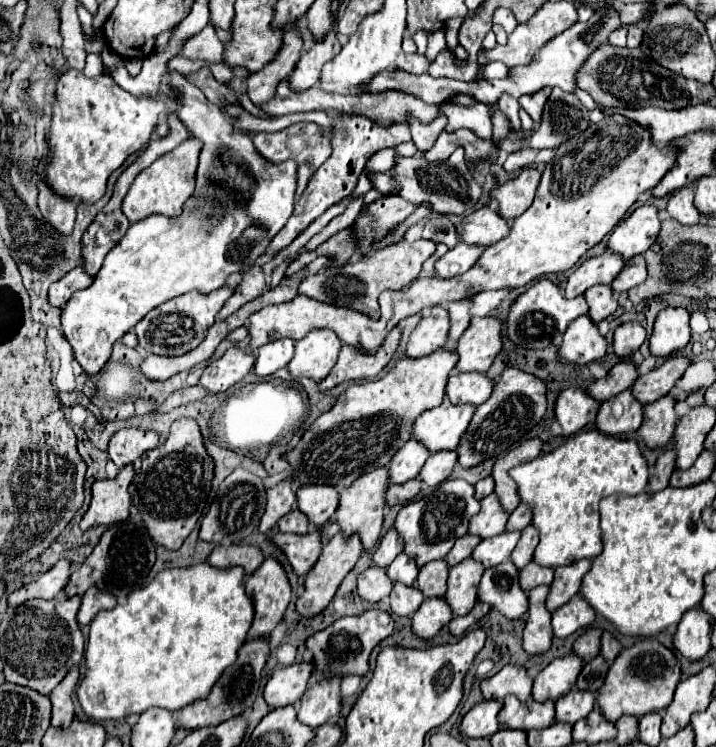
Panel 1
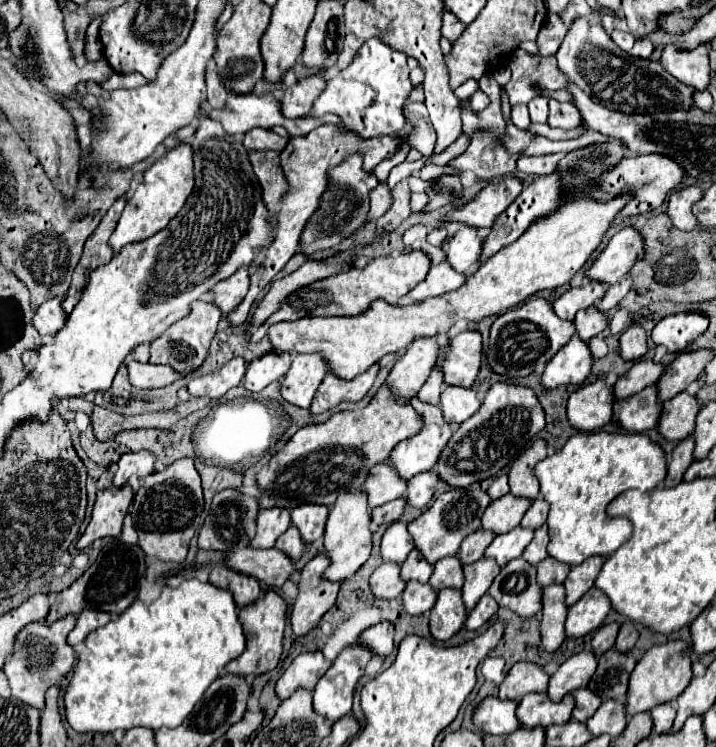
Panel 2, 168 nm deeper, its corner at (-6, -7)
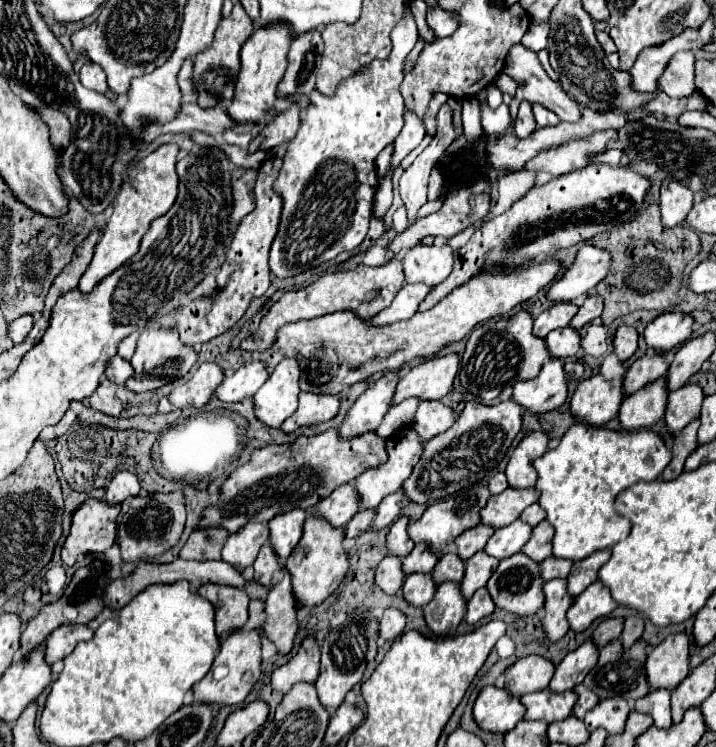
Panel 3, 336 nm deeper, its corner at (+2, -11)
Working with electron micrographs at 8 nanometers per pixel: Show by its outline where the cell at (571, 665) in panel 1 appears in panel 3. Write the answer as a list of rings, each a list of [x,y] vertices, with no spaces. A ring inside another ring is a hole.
[[[586,640],[582,646],[578,646],[574,652],[566,654],[564,660],[556,666],[554,678],[550,682],[552,692],[566,692],[574,686],[582,684],[584,676],[594,668],[598,662],[598,648],[594,640]]]

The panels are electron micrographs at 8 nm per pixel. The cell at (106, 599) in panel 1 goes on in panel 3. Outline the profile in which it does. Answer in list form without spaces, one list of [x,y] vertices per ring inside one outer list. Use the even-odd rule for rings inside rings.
[[[74,624],[68,628],[58,628],[56,632],[52,632],[52,636],[48,636],[46,640],[46,652],[44,652],[44,660],[46,664],[54,664],[58,660],[64,660],[78,642],[86,642],[92,640],[94,632],[82,624]]]

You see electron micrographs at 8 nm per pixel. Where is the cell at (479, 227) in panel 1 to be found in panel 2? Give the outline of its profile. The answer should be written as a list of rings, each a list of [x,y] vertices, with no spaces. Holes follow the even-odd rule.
[[[460,226],[454,236],[450,234],[442,246],[442,250],[446,252],[446,262],[450,262],[452,268],[460,272],[472,274],[478,268],[484,240],[486,238],[480,236],[480,230],[472,226]]]

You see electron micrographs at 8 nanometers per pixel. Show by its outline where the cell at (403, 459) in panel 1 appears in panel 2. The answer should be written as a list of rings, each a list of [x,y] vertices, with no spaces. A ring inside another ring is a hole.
[[[390,460],[378,464],[372,468],[368,480],[364,482],[364,492],[368,492],[368,506],[376,508],[390,500],[402,498],[406,494],[410,480],[404,480],[396,468],[390,464]]]

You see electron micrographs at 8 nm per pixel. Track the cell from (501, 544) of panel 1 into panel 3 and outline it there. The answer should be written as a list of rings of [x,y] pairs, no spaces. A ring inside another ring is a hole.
[[[514,520],[512,524],[508,524],[504,528],[498,528],[492,534],[492,538],[488,540],[484,550],[490,556],[502,560],[502,558],[508,558],[508,556],[520,552],[522,546],[530,540],[530,536],[532,536],[532,526],[528,526],[522,520]]]

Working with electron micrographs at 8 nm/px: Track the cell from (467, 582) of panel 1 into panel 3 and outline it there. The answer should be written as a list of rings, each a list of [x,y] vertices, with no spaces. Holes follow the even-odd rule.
[[[484,550],[476,552],[472,558],[466,560],[466,574],[462,578],[462,594],[464,598],[472,598],[472,594],[486,586],[488,578],[492,576],[492,572],[496,570],[500,560],[496,560],[494,556],[488,556]]]

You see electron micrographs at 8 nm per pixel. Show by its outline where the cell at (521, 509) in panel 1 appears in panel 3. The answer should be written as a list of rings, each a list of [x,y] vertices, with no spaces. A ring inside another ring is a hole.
[[[538,502],[530,504],[530,506],[522,512],[522,516],[520,516],[520,520],[524,520],[524,522],[526,522],[526,524],[530,524],[530,526],[540,524],[544,518],[546,518],[546,512],[538,506]]]

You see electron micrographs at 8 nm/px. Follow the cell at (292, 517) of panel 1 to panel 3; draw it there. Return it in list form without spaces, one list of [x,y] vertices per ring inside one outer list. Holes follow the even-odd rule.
[[[264,544],[260,548],[260,554],[254,562],[254,582],[270,588],[272,586],[272,576],[276,572],[282,572],[282,564],[276,562],[276,554],[272,552],[272,548],[268,544]]]

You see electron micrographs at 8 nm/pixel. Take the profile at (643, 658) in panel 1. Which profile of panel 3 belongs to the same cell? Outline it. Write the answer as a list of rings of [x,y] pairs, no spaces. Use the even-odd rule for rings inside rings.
[[[686,634],[668,636],[660,642],[646,660],[646,676],[652,690],[676,688],[690,672],[690,642]]]

